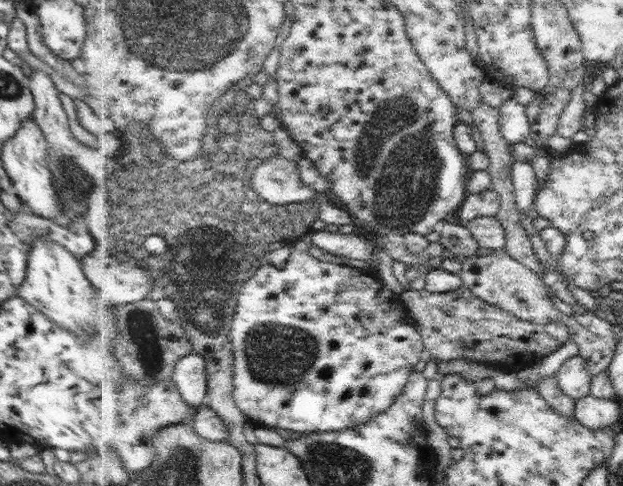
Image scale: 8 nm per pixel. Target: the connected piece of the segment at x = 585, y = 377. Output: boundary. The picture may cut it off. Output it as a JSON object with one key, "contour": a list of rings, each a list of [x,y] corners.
{"contour":[[[579,355],[556,366],[555,377],[561,391],[575,401],[583,399],[587,393],[590,393],[592,376],[586,369],[584,359]]]}

